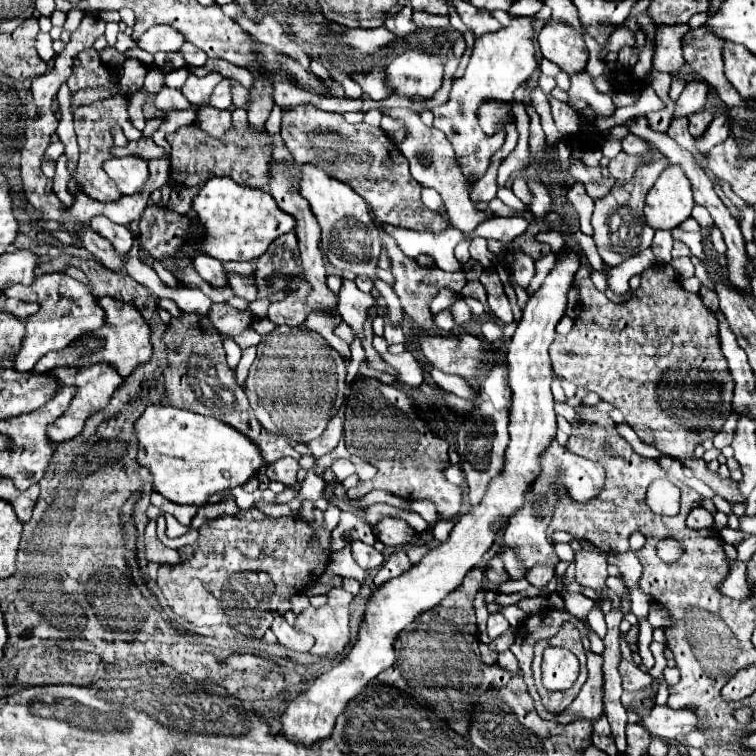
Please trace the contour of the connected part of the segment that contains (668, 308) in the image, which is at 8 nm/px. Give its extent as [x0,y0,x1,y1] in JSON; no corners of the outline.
[549,263,745,503]

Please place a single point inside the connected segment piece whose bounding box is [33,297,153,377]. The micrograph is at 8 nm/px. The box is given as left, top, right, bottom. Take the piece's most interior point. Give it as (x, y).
(123, 341)

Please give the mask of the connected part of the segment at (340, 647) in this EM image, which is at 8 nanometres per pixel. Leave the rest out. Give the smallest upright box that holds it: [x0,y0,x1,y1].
[295,605,349,655]

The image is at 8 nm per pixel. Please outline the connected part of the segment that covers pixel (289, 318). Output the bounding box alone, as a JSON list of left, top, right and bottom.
[269,279,309,327]

